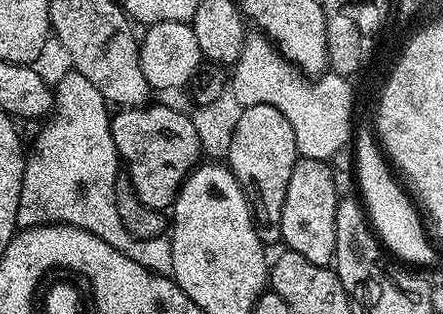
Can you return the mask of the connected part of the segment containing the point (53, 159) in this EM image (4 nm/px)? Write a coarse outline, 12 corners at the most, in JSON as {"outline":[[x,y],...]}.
{"outline":[[55,83],[27,153],[18,228],[74,225],[171,275],[169,237],[117,213],[120,157],[106,99]]}

